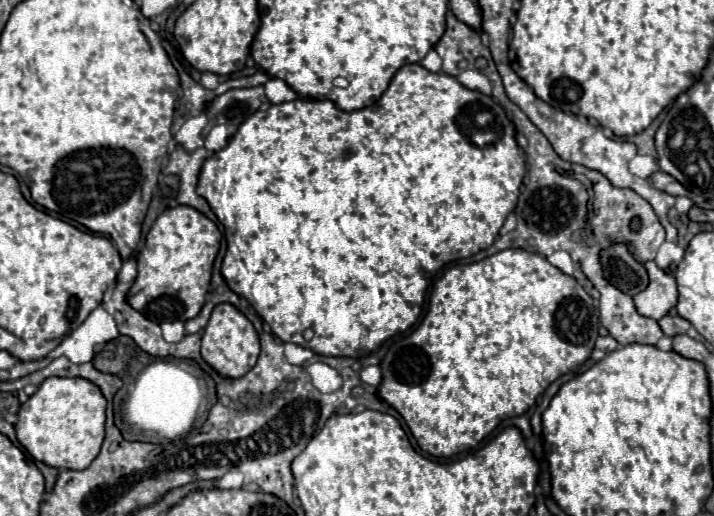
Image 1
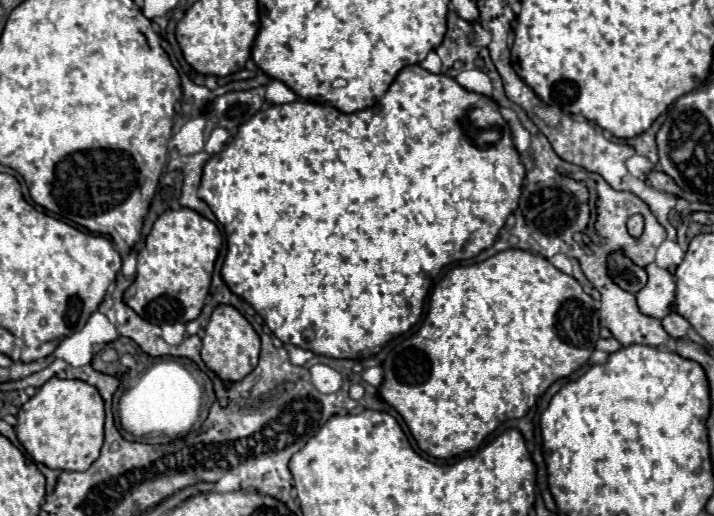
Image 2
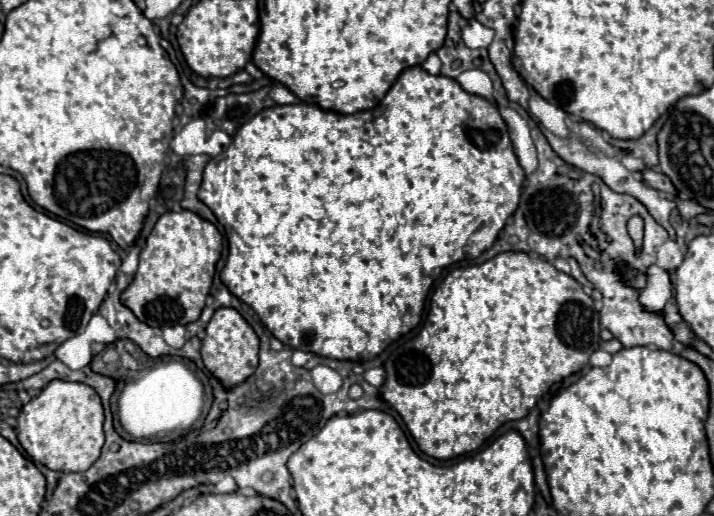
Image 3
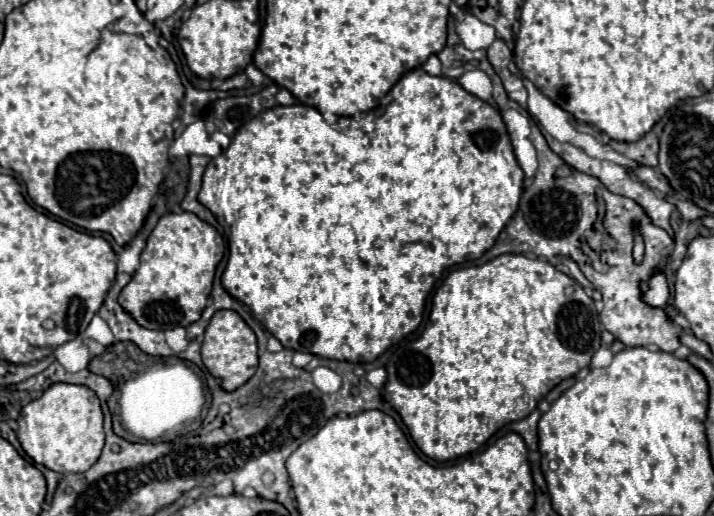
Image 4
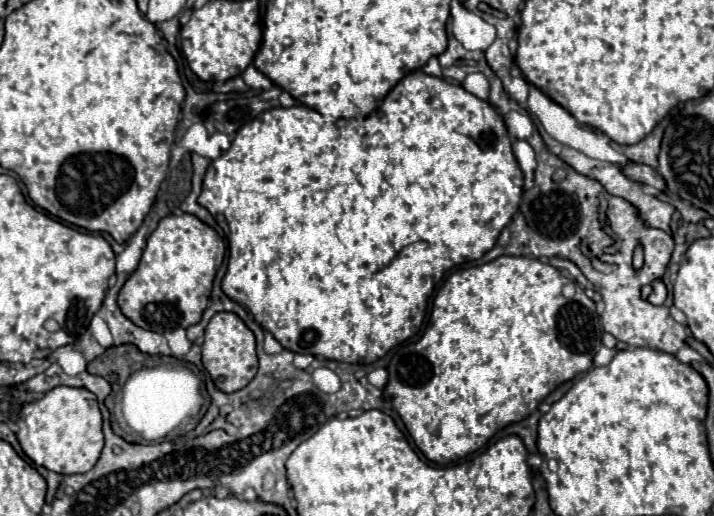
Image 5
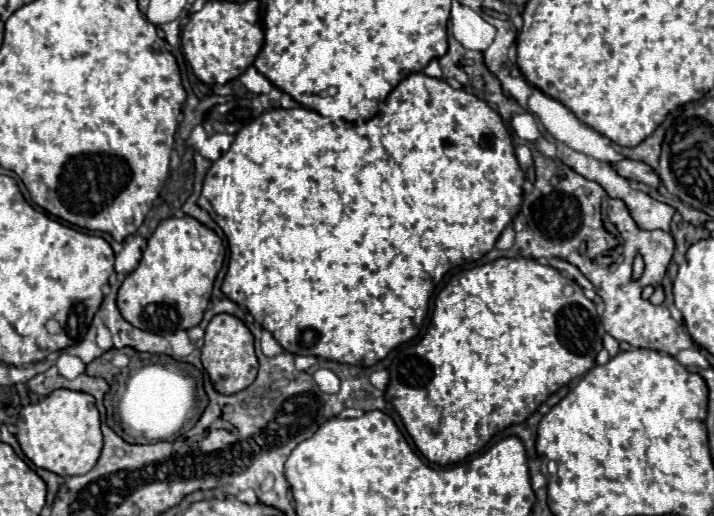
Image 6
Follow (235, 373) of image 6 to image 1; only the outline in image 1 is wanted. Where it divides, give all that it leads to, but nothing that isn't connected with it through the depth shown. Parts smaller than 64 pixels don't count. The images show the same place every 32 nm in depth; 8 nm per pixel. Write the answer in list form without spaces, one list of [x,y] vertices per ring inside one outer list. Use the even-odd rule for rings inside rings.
[[[218,304],[204,328],[202,358],[222,376],[242,378],[252,366],[256,366],[260,354],[260,340],[250,320],[232,304]]]

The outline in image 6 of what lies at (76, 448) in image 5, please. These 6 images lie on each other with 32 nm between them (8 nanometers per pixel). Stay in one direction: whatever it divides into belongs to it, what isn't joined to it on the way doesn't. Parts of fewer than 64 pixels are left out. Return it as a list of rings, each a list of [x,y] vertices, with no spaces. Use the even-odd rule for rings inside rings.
[[[56,390],[42,402],[22,408],[16,426],[16,438],[24,456],[36,468],[50,470],[62,478],[88,474],[102,452],[100,414],[96,410],[94,398],[84,392]]]

